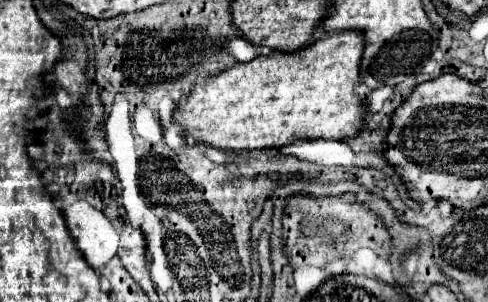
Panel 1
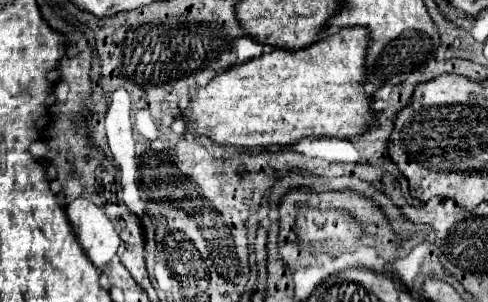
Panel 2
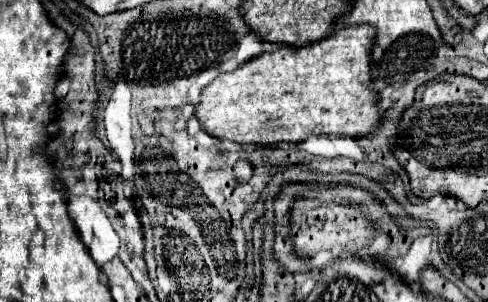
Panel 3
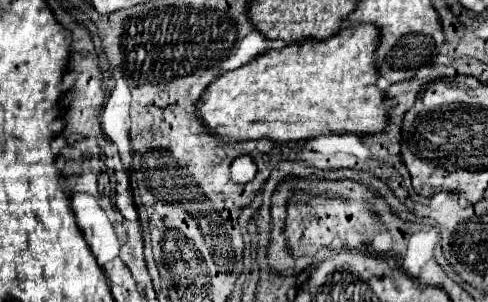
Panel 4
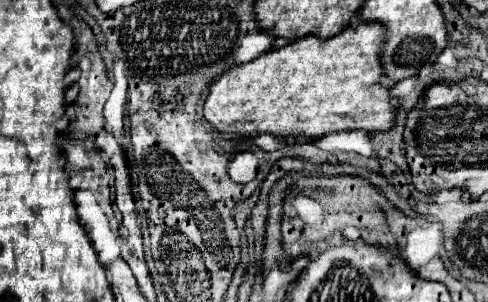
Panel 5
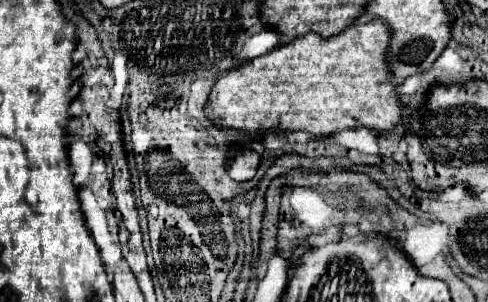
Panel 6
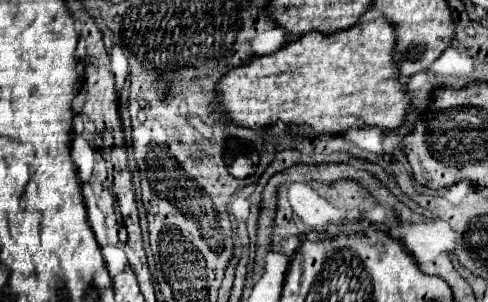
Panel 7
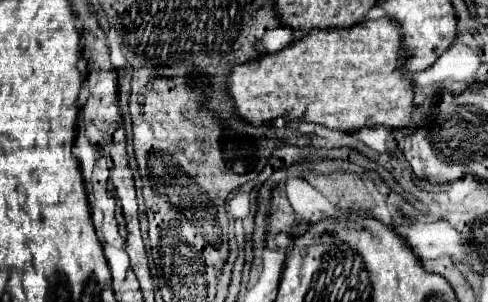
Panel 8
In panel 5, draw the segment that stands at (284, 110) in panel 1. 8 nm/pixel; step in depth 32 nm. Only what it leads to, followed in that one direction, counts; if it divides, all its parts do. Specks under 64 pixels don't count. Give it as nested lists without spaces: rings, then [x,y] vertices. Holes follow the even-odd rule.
[[[360,22],[356,26],[344,28],[340,34],[328,40],[306,36],[302,40],[286,44],[280,50],[268,50],[256,60],[220,74],[212,82],[208,90],[210,94],[206,96],[204,102],[204,118],[212,124],[216,132],[240,138],[254,138],[262,134],[272,134],[276,138],[288,138],[288,136],[320,138],[322,134],[344,132],[344,130],[366,130],[366,132],[388,130],[394,124],[396,108],[390,104],[388,88],[382,88],[378,82],[382,76],[382,66],[380,66],[382,44],[384,44],[384,28],[378,22]]]

